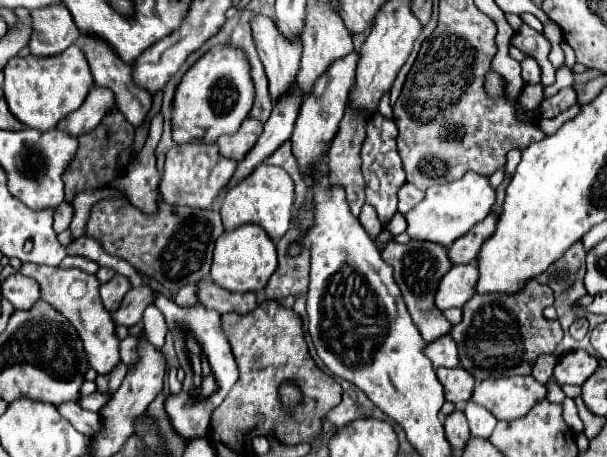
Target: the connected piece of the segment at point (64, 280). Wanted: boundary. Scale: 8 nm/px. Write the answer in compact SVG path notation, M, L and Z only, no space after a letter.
M24 262L18 270L24 276L32 276L40 284L40 298L44 298L48 304L52 304L56 310L60 310L68 322L78 330L84 350L88 354L90 366L98 374L108 374L118 362L120 362L120 352L118 352L118 338L114 332L114 322L108 316L108 312L102 306L98 286L100 282L96 276L86 274L78 268L60 268L60 266L36 266L30 262Z

